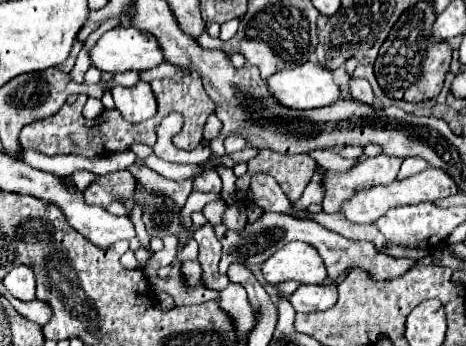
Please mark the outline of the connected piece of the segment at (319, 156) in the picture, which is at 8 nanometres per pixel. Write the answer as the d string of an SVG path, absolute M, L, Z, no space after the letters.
M328 149L328 151L310 151L310 155L316 159L316 163L320 167L324 167L328 171L334 171L334 173L346 173L364 159L364 157L360 157L360 159L344 159L344 157L336 155L332 149Z

